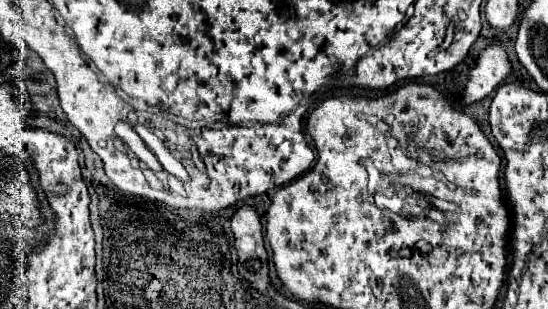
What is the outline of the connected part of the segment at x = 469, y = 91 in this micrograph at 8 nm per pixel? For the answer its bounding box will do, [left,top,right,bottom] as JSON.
[464,45,510,103]

